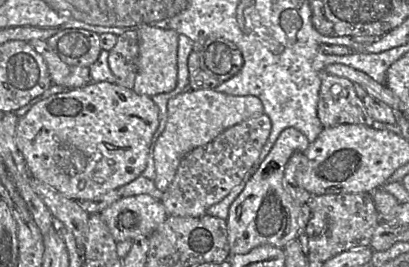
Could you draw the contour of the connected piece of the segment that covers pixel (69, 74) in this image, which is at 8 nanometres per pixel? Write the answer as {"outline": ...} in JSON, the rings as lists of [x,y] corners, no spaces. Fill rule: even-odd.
{"outline":[[[34,39],[28,42],[31,47],[39,53],[45,60],[50,75],[52,85],[63,86],[67,90],[81,88],[91,82],[89,68],[70,66],[64,63],[56,53],[50,48],[46,40]]]}

